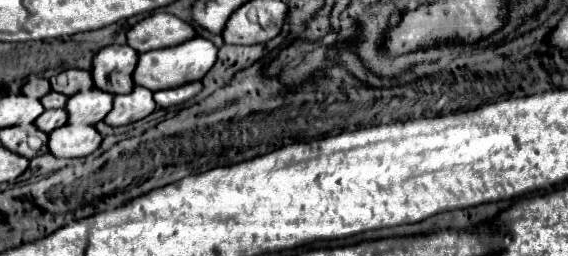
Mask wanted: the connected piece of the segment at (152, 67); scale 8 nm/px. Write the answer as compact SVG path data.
M195 36L193 40L187 40L187 42L173 46L173 48L151 50L151 52L139 54L139 62L137 62L137 68L133 72L133 80L137 86L145 86L151 92L169 90L169 88L177 88L177 86L201 80L213 68L215 60L217 60L215 44L205 40L203 36Z

